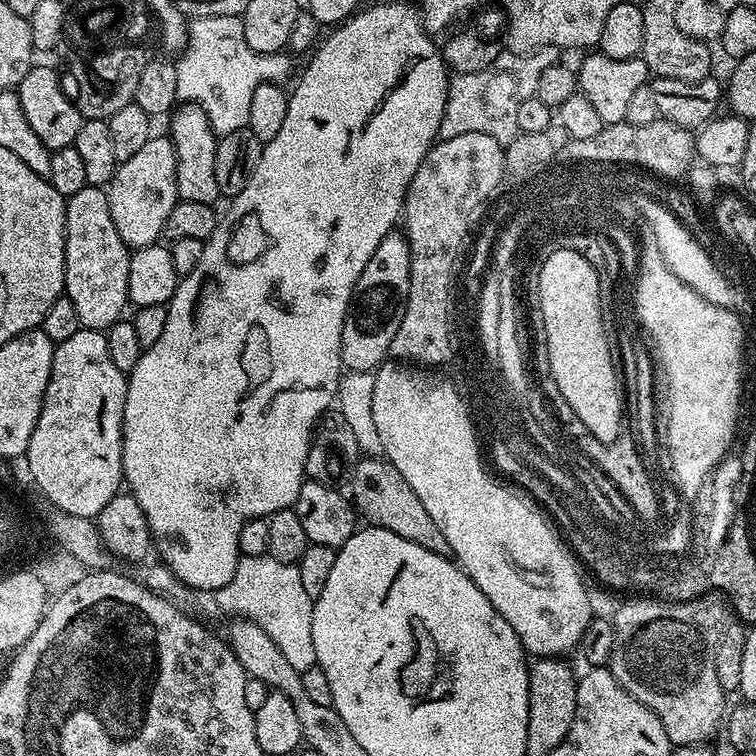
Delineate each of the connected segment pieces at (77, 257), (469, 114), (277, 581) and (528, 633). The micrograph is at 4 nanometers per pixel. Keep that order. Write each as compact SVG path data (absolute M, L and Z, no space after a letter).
M89 186L78 190L78 194L67 197L64 206L64 295L70 298L70 302L74 302L74 310L78 313L78 322L81 328L94 328L97 330L108 329L115 320L121 319L125 315L124 307L129 307L128 299L128 279L130 278L130 249L128 245L122 242L122 238L118 238L118 229L114 227L114 218L110 218L110 202L108 201L108 193L103 187Z
M542 46L532 52L509 52L504 50L501 51L498 58L494 58L494 62L490 62L490 66L486 66L486 70L478 70L474 74L455 73L448 82L446 110L442 114L439 139L449 140L450 138L458 138L458 134L477 132L478 134L490 134L490 138L494 138L499 144L505 146L510 142L514 142L514 138L518 135L516 131L518 105L526 102L526 98L536 94L539 76L549 66L561 63L561 60L561 49L554 46Z
M269 555L241 556L234 578L215 592L214 600L230 617L261 627L296 671L302 673L317 667L312 633L314 597L306 594L295 564L278 562Z
M385 362L376 369L375 374L374 427L378 429L378 438L382 438L383 455L396 467L398 474L402 474L402 478L406 478L406 482L410 482L410 490L414 490L414 494L418 494L418 499L422 502L422 506L426 506L426 511L430 513L430 518L434 518L434 523L438 525L438 530L442 530L442 535L446 537L446 542L450 542L450 550L455 563L463 568L466 575L474 582L474 586L478 586L478 590L482 590L482 594L486 594L486 598L490 598L490 606L494 606L494 610L498 610L498 614L502 614L502 618L506 618L506 622L510 622L510 626L514 626L514 634L518 634L525 653L531 654L536 658L542 656L560 658L568 654L564 652L570 651L571 648L573 651L579 645L586 626L594 619L594 612L592 612L592 600L588 597L588 588L584 585L583 578L580 577L581 565L578 563L576 556L570 551L568 544L562 539L561 533L553 527L549 517L531 499L526 498L526 500L523 500L522 497L515 496L512 492L507 492L502 485L495 484L488 477L486 464L477 461L475 445L471 445L470 437L466 434L467 420L465 415L467 406L463 404L458 393L452 396L451 391L446 386L438 386L438 381L421 377L420 372L414 370L408 362Z

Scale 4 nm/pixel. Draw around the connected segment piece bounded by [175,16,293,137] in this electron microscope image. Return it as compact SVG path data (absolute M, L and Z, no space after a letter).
M201 16L191 21L186 43L175 61L178 70L176 99L201 108L217 137L225 136L247 125L250 98L258 86L284 82L291 74L291 59L293 57L284 52L262 54L250 50L244 22L239 16Z

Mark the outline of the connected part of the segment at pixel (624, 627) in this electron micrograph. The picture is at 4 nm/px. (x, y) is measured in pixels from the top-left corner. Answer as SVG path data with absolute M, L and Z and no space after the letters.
M711 590L692 600L634 599L638 600L622 605L611 619L614 650L606 667L631 696L642 702L642 706L658 714L658 722L662 722L673 746L711 741L711 736L719 728L721 731L722 721L726 716L726 693L722 686L718 686L718 674L714 671L714 646L718 646L722 622L730 615L729 605L723 596Z

